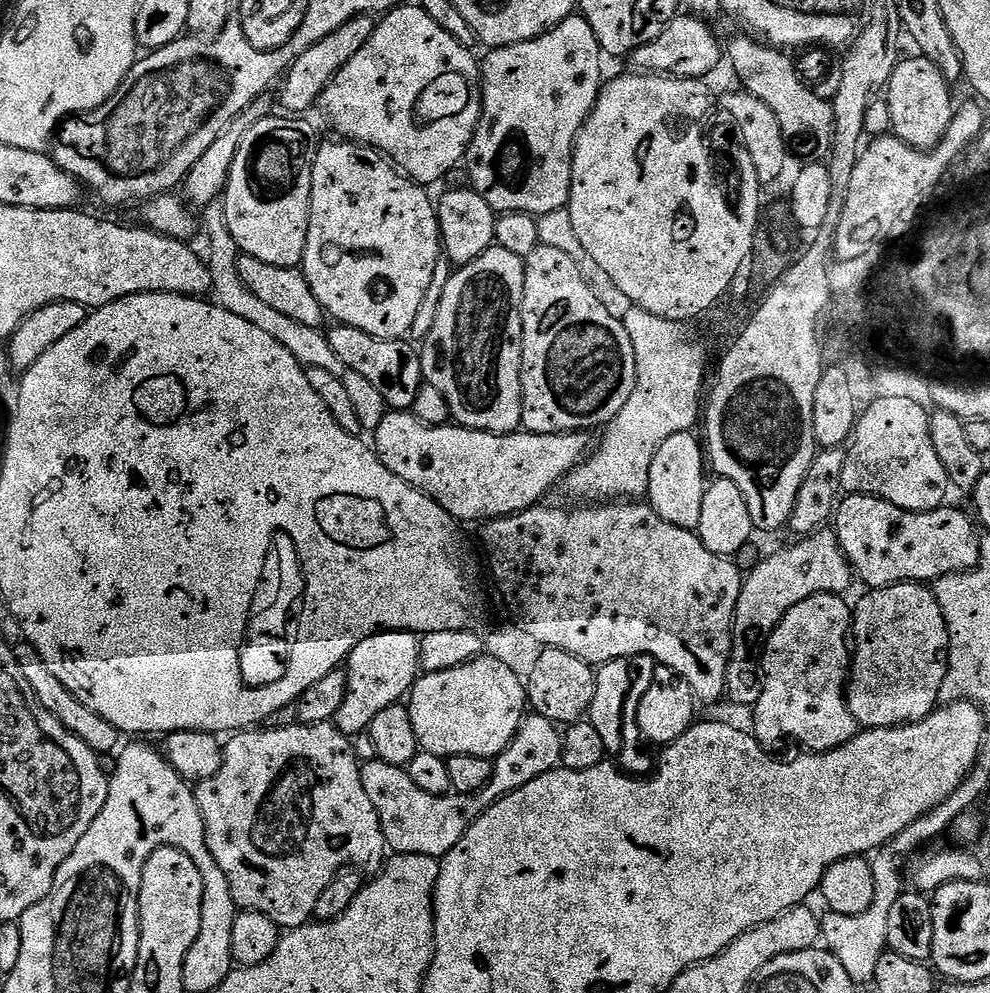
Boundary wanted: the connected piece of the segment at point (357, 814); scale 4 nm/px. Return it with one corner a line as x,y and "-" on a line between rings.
335,723
330,724
301,724
286,726
285,729
272,729
267,726
257,727
255,730
241,730
227,737
224,744
222,766
214,778
206,778
195,785
194,791
198,810
204,819
206,830
206,846
218,862
222,874
226,874
226,882
230,882
230,894
234,898
237,909
245,912
266,914
281,930
301,928
303,924
313,919
314,902
318,902
318,894
330,886
330,882
340,873
341,868
355,866
360,870
368,867
379,869
385,863
386,845
382,826
378,818
378,810
374,810
374,802
366,795
366,786
362,786
362,764
356,759
356,752
352,748
352,741
343,732
336,729

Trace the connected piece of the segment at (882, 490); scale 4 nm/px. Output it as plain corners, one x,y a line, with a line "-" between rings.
903,398
873,399
868,409
859,413
856,429
847,445
842,466
841,489
845,493
857,496
876,496
890,502
902,510
911,512
929,512
941,507
950,493
948,475
942,467
934,442
930,442
929,409
923,404

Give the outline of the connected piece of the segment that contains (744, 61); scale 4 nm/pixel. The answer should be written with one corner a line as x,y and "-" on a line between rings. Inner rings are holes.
752,34
736,36
726,44
726,60
732,63
732,72
740,79
739,87
745,92
754,94
758,102
770,106
778,126
782,126
785,138
792,136
812,136
818,147
831,149
834,143
834,114
832,105
827,100
818,98
814,90
804,84
797,61
791,60
787,51
781,50

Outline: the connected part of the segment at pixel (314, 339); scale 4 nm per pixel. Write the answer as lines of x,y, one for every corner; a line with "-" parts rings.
218,200
211,203
210,206
201,211
200,218
203,231
204,228
206,230
210,250
206,254
206,263
210,270
211,278
211,290
208,295
209,303
218,306
219,309
229,311
230,314
237,315
238,318
245,319
252,326
257,326
258,330
265,331
275,341
286,346
290,350
290,354
294,354
296,360
305,368
329,370
335,376
343,377
346,371
344,363
334,354
334,350
330,349
327,335
321,329
305,326
300,322
296,322
294,318
289,318
286,314
281,314
278,310
271,309
266,302
255,297
247,289
246,284
242,282
237,268
240,251
229,232
229,228
226,226
223,203

